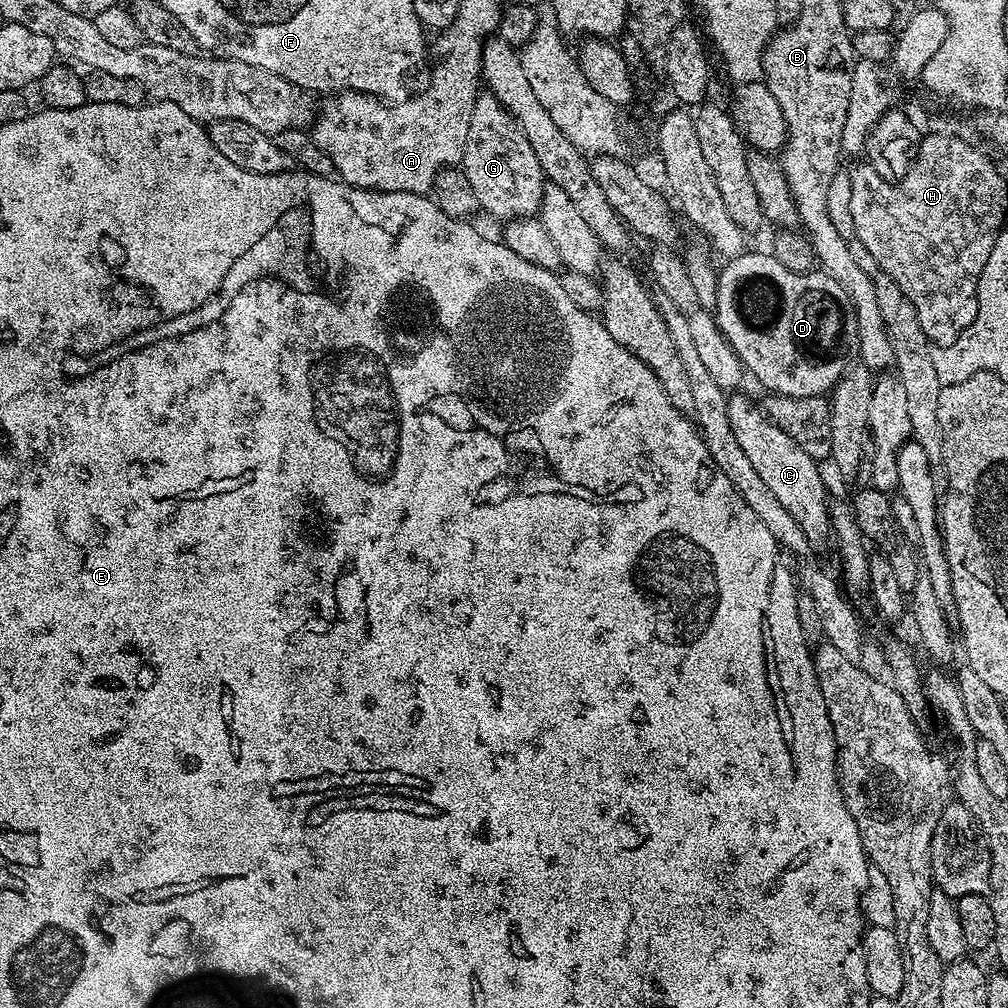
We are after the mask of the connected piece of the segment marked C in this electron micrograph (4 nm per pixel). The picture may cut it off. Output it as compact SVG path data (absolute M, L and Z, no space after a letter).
M729 395L728 410L730 412L730 426L734 426L734 438L738 438L738 446L742 446L742 451L746 458L758 470L762 477L762 482L766 482L767 488L774 493L774 498L782 502L782 507L798 522L802 528L802 534L806 534L809 545L813 549L829 547L832 535L832 519L828 516L830 499L828 492L824 489L824 480L820 477L821 465L810 458L768 416L765 416L763 407L759 403L755 404L748 396Z

